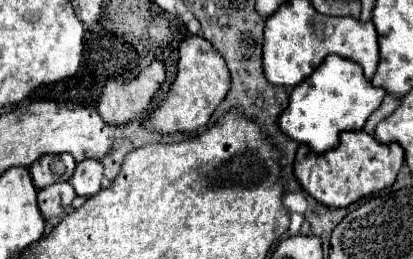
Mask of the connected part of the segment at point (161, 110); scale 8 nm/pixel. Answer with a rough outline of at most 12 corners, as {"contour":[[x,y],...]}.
{"contour":[[199,36],[179,46],[165,104],[139,122],[159,134],[209,122],[229,90],[221,54]]}

